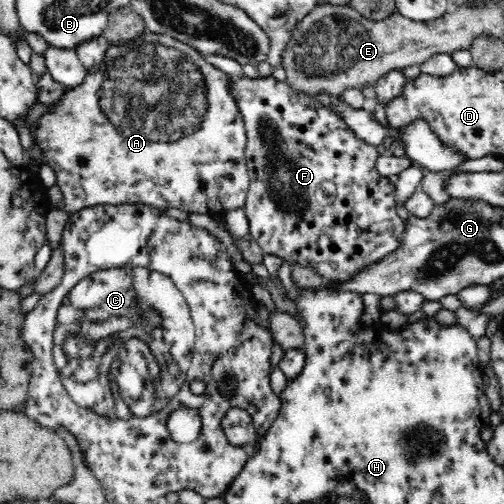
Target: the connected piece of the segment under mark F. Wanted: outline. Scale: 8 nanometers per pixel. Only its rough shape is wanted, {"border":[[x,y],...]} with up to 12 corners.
{"border":[[272,75],[230,87],[263,255],[344,284],[403,246],[379,152]]}

